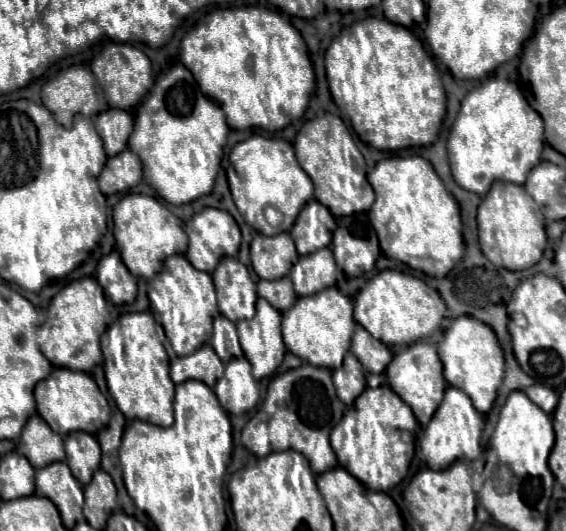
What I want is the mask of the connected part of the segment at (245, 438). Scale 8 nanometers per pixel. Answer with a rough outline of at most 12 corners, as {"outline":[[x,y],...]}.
{"outline":[[331,370],[272,377],[241,442],[255,456],[297,450],[321,474],[345,406]]}

